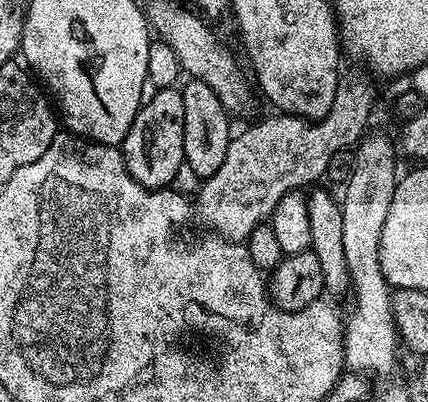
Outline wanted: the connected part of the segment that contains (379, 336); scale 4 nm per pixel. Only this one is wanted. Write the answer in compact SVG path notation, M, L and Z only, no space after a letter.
M373 133L367 134L357 144L354 159L355 168L344 184L346 192L340 195L344 217L344 255L354 295L354 308L344 319L344 363L351 371L390 375L398 367L400 336L390 304L392 288L380 269L380 233L384 233L388 209L392 209L392 201L400 187L398 167L394 164L393 145L384 136Z

